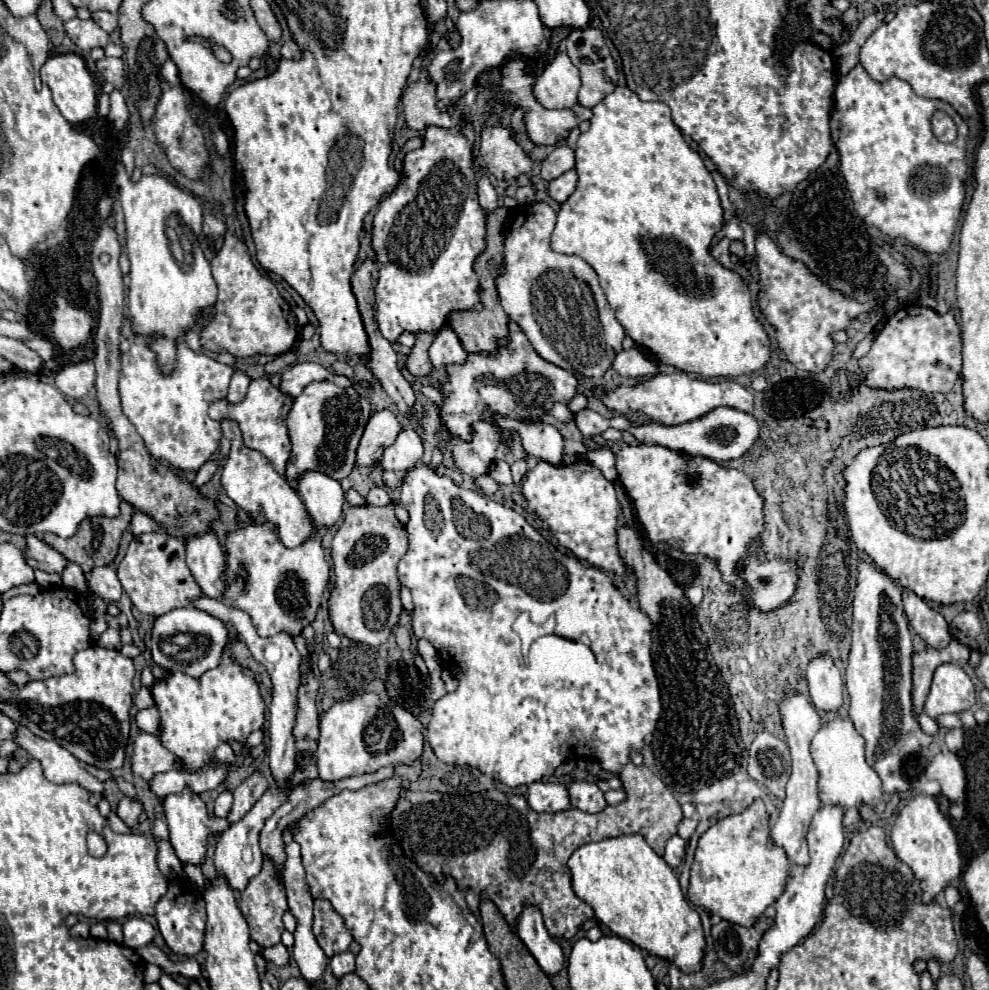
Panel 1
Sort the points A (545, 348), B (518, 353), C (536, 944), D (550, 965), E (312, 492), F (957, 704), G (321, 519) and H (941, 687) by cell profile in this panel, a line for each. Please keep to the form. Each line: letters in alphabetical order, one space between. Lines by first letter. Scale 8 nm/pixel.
A
B
C D
E G
F H

